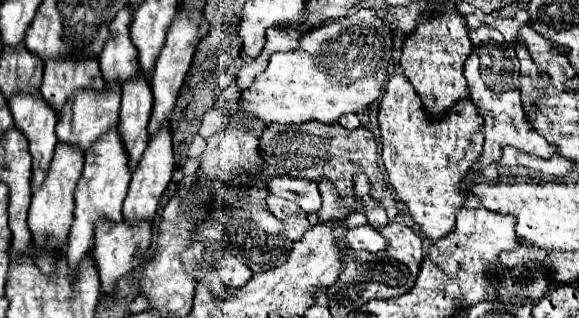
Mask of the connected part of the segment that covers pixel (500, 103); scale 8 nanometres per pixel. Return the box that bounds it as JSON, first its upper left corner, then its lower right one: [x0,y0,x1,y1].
[466,24,558,172]

